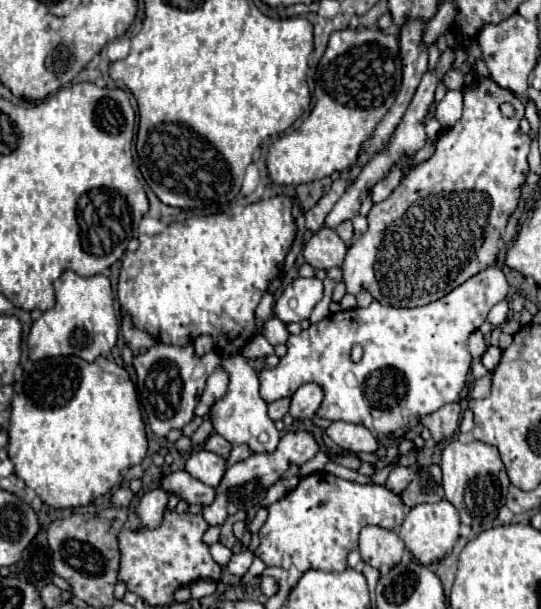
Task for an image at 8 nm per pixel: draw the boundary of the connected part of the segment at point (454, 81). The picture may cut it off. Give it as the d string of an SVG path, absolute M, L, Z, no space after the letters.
M450 69L444 75L443 82L448 90L461 89L464 86L464 75L460 70Z

